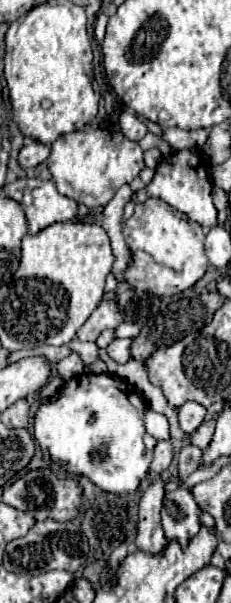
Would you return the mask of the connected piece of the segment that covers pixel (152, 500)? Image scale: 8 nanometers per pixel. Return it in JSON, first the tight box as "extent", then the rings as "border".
{"extent":[136,477,166,553],"border":[[[154,477],[152,485],[144,491],[140,499],[140,521],[136,547],[146,553],[160,553],[166,545],[164,529],[160,525],[160,507],[164,499],[164,479]]]}

